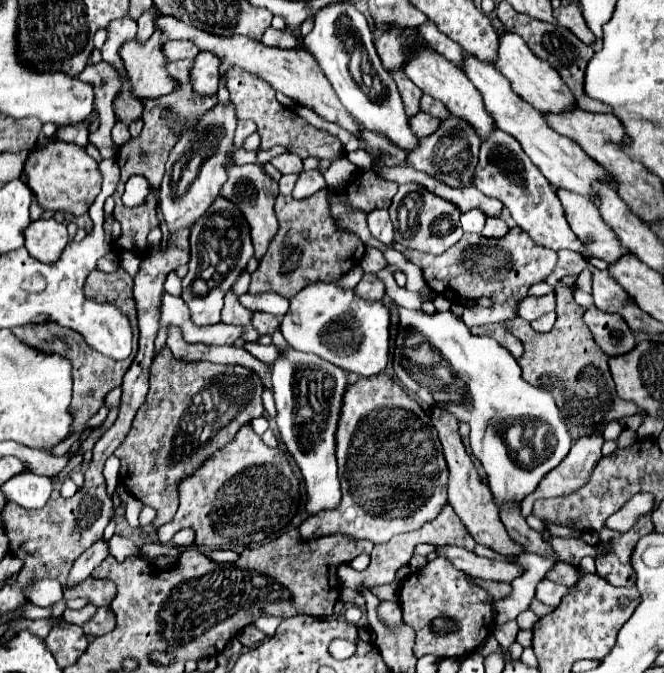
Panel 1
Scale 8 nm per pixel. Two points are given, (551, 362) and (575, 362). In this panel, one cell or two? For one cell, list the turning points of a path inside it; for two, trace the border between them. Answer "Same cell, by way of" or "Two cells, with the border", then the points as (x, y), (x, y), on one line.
Same cell, by way of (563, 361)

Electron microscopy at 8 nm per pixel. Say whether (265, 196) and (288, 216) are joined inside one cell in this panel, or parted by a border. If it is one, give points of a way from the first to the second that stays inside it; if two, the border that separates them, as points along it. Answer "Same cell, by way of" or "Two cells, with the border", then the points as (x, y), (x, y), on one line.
Two cells, with the border (260, 262), (267, 252), (269, 243), (274, 239), (279, 230), (279, 222), (274, 210), (274, 204), (280, 194)

